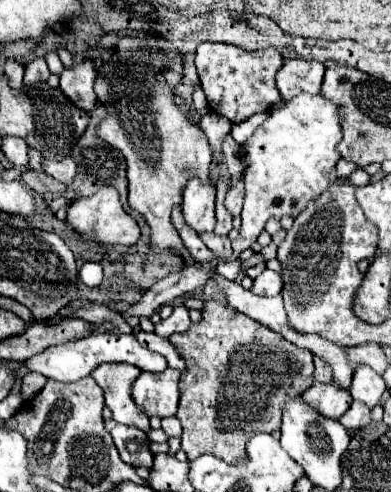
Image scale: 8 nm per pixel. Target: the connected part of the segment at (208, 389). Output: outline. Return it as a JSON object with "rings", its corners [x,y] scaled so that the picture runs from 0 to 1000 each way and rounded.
{"rings":[[[532,608],[517,632],[517,652],[491,657],[486,673],[445,677],[435,697],[455,709],[476,734],[476,754],[460,770],[460,823],[450,848],[465,860],[465,917],[486,937],[512,925],[547,925],[578,941],[609,941],[629,933],[629,896],[665,880],[696,880],[716,868],[721,819],[731,803],[762,803],[803,778],[803,738],[783,709],[752,705],[711,677],[655,657],[650,648],[598,632],[578,612]]]}

